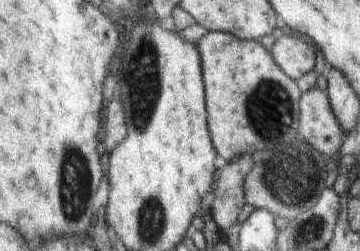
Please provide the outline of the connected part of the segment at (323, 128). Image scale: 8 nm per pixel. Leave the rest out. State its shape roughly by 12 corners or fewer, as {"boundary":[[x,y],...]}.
{"boundary":[[326,91],[302,93],[300,137],[328,159],[344,132]]}

